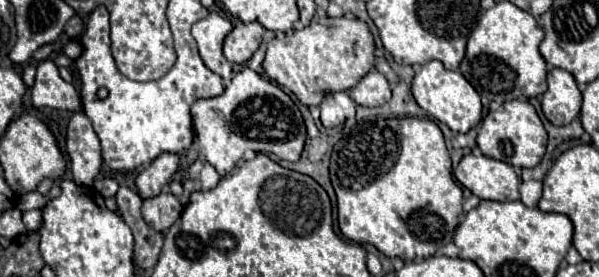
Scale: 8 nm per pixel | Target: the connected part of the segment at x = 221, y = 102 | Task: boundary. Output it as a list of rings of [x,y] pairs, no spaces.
[[[251,68],[237,72],[221,96],[197,100],[191,106],[191,116],[199,152],[221,176],[235,168],[245,150],[275,154],[281,160],[297,162],[305,144],[305,124],[293,100],[277,84],[261,78]]]

